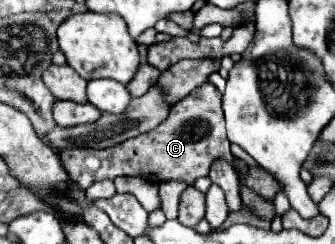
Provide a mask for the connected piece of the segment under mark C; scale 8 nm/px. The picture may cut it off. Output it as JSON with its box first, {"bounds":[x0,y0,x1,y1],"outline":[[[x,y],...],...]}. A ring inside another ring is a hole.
{"bounds":[60,82,234,190],"outline":[[[204,82],[200,88],[196,88],[190,96],[184,96],[172,106],[172,116],[160,124],[160,128],[154,128],[152,132],[146,132],[144,136],[126,140],[124,144],[116,144],[116,148],[104,148],[104,150],[88,150],[88,148],[72,148],[72,150],[62,150],[60,160],[66,168],[66,172],[80,184],[84,190],[98,180],[114,180],[116,176],[140,176],[150,182],[164,182],[164,180],[184,180],[186,184],[192,184],[200,176],[208,176],[210,164],[216,158],[224,158],[230,164],[234,164],[234,156],[230,154],[230,142],[224,132],[224,114],[222,114],[222,104],[220,104],[220,90]]]}

